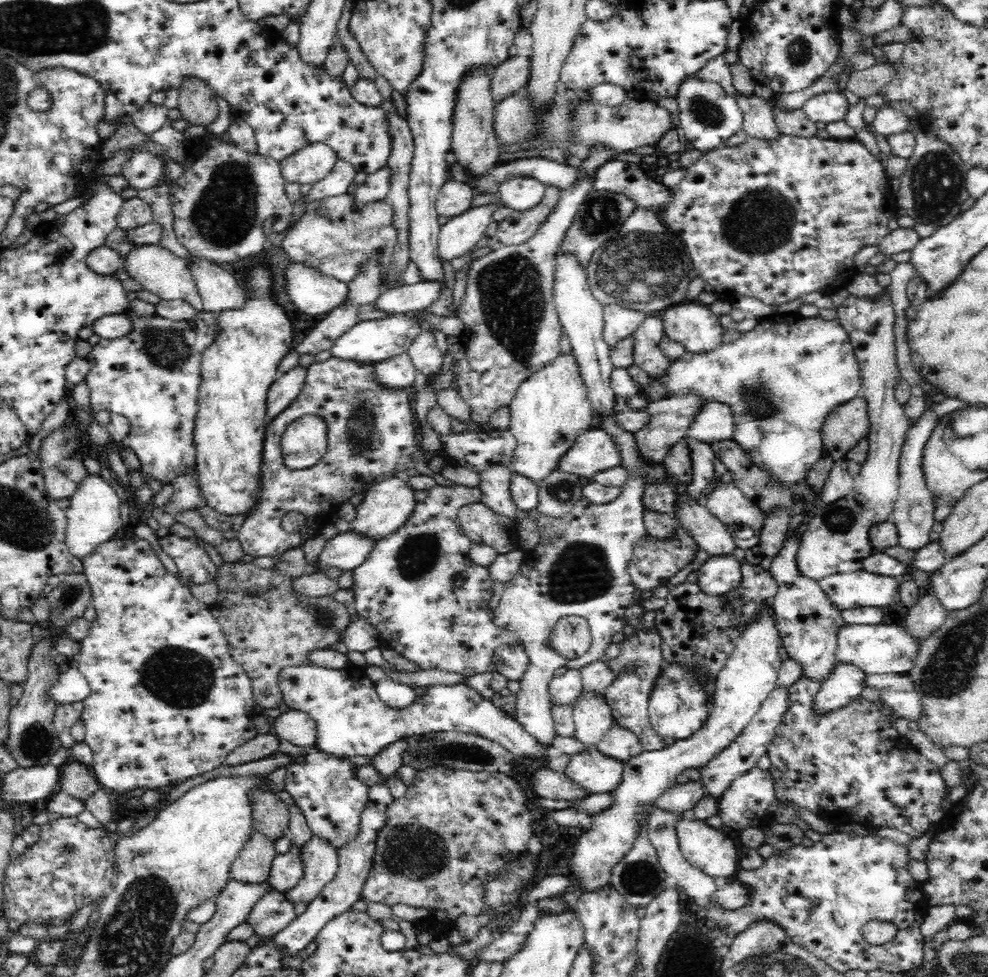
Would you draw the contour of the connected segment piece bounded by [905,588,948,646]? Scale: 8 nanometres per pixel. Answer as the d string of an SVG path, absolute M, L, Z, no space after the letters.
M919 588L917 603L909 608L906 629L916 637L918 646L945 622L948 611L930 589Z

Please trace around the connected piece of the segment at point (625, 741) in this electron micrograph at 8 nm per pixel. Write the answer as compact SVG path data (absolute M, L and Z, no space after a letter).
M616 722L602 737L602 740L596 744L596 748L606 754L607 757L623 762L643 751L638 736Z

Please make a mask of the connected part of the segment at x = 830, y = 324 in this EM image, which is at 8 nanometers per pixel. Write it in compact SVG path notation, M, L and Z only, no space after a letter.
M798 310L794 312L785 312L772 314L770 320L757 324L754 330L750 332L738 332L736 330L724 329L723 330L723 342L720 343L715 350L708 351L704 354L694 354L686 352L683 356L676 361L671 362L671 366L667 370L667 374L664 376L659 376L658 379L652 379L650 384L647 386L638 386L638 383L634 382L632 376L628 373L628 370L624 368L615 368L611 375L611 388L614 389L616 398L630 399L634 395L639 395L649 402L658 402L658 400L664 400L666 398L672 398L674 396L686 396L686 394L694 394L695 397L704 398L709 402L720 402L730 406L732 414L734 414L734 442L738 445L742 445L742 449L746 451L746 456L750 457L750 462L754 466L758 466L761 470L766 470L767 474L771 475L771 479L774 482L779 482L782 488L790 489L793 486L798 486L802 482L807 473L811 470L813 464L816 460L822 457L824 453L824 441L822 438L822 425L824 420L833 412L838 406L845 404L852 400L852 398L857 398L860 393L860 388L862 385L862 378L860 375L859 363L857 362L857 357L855 356L855 351L853 345L851 344L849 335L838 319L826 320L823 318L811 317L805 318L800 315Z

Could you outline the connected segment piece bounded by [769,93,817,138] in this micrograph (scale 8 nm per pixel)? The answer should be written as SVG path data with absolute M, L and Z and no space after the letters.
M774 93L769 101L772 101L775 121L782 135L805 138L816 136L816 123L813 123L802 109L784 112L781 110L781 106L777 106L776 97L777 93Z

